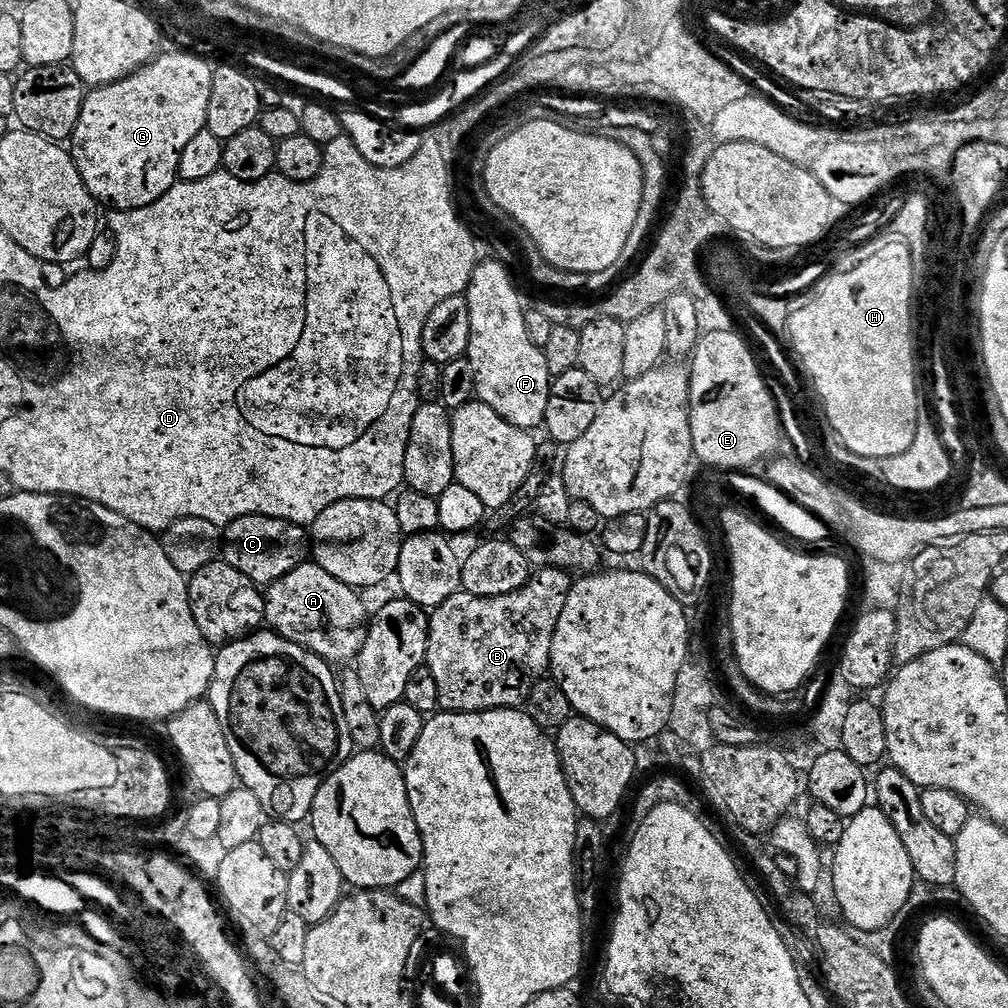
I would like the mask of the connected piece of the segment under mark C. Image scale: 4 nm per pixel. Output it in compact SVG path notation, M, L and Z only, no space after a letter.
M247 516L227 525L222 540L222 556L234 570L246 574L257 586L278 582L290 570L305 563L310 556L310 536L299 524L279 520L273 516Z

